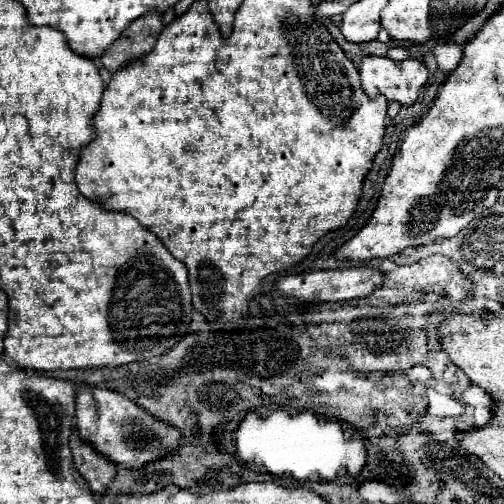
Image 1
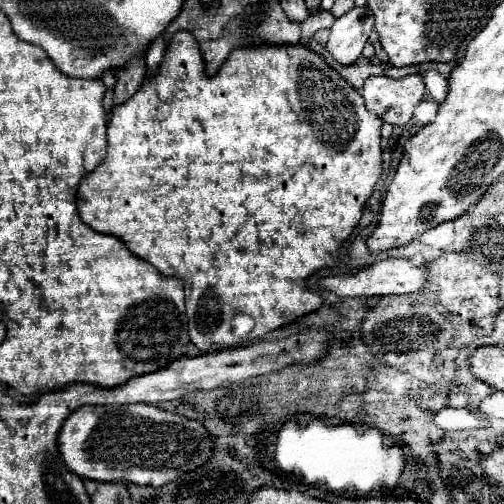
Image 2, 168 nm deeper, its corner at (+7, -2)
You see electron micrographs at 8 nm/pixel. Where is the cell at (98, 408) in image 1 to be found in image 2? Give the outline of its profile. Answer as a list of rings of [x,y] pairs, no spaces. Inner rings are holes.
[[[149,404],[81,406],[63,422],[57,440],[69,472],[97,482],[165,486],[213,456],[213,436],[201,422]]]

